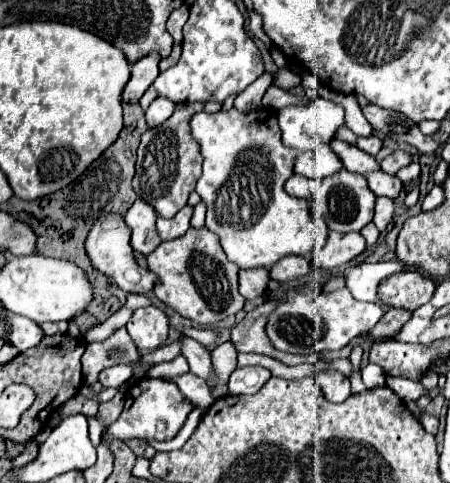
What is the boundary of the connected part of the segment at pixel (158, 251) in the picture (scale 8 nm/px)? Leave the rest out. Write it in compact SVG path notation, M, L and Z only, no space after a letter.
M207 226L189 228L183 236L161 242L147 256L147 264L157 276L157 284L153 288L157 298L193 322L215 324L231 314L237 314L245 304L237 284L239 268L227 262L219 238Z

